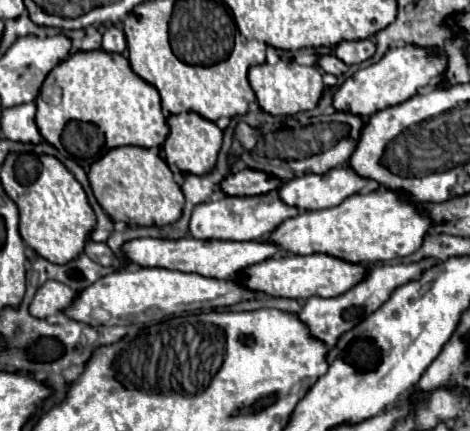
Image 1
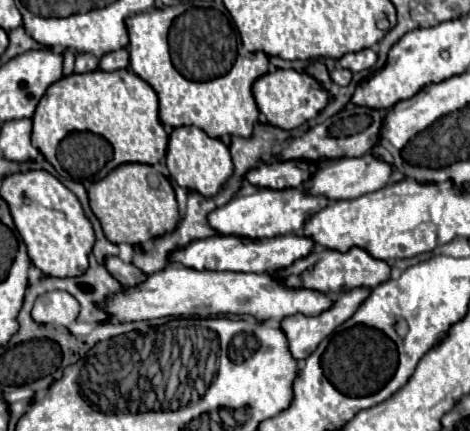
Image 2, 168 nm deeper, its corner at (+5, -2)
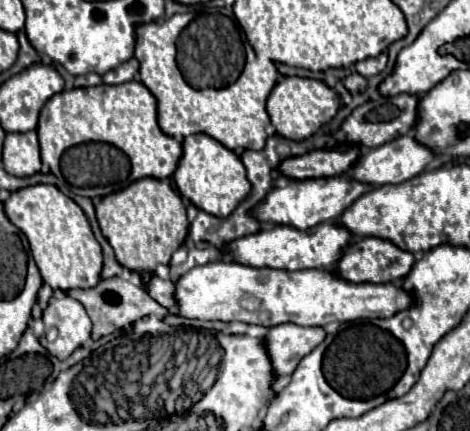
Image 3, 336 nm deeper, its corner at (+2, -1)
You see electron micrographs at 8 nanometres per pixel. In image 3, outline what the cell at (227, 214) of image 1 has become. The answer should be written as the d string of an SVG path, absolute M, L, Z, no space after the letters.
M332 176L332 178L310 178L310 180L294 180L284 188L274 188L264 202L254 210L254 216L260 222L276 222L294 226L298 230L306 230L312 226L318 226L322 222L338 220L342 212L358 200L362 194L372 190L370 184L358 182L352 176Z

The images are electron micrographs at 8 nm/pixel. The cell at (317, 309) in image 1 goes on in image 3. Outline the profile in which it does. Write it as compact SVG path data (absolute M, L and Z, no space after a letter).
M280 324L270 328L264 336L264 346L272 362L272 374L276 378L292 374L300 360L310 354L322 340L324 328L306 328L296 324Z

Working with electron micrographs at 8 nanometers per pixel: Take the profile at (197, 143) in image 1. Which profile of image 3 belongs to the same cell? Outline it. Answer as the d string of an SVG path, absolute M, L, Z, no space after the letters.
M194 134L184 138L182 148L184 154L174 172L174 182L180 194L186 196L196 208L204 212L218 218L228 218L234 212L234 208L250 196L252 190L242 160L232 150L224 148L220 142L216 142L206 134Z

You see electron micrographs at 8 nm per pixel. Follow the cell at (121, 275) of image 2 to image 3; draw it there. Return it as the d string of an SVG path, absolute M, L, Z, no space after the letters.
M152 276L152 280L144 288L158 304L162 304L168 310L176 310L176 306L178 306L178 302L174 298L176 286L174 286L172 280L162 280L158 276Z

